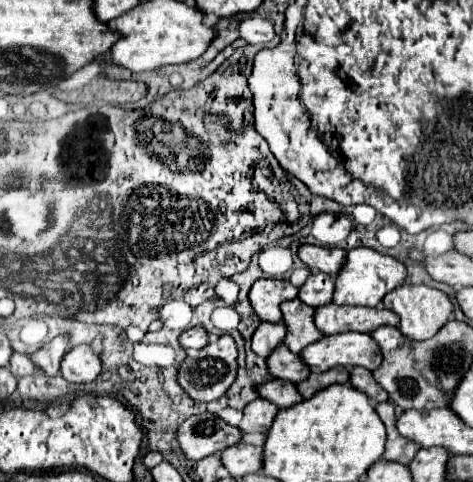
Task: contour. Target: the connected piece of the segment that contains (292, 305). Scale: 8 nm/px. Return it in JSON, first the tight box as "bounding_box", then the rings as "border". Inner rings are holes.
{"bounding_box":[281,300,323,354],"border":[[[289,300],[281,304],[283,312],[283,324],[287,326],[287,334],[283,344],[293,352],[299,354],[305,346],[311,342],[323,338],[323,334],[317,330],[313,322],[313,308],[303,304],[301,300]]]}

